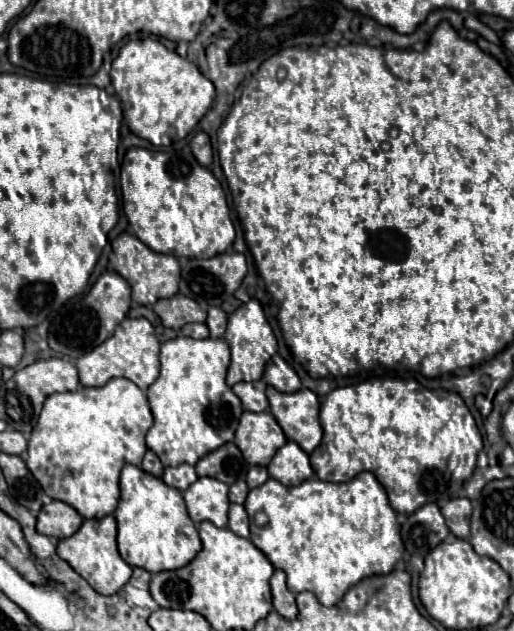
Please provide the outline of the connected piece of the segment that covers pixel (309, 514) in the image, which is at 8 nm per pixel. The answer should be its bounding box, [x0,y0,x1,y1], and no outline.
[244,472,404,606]

